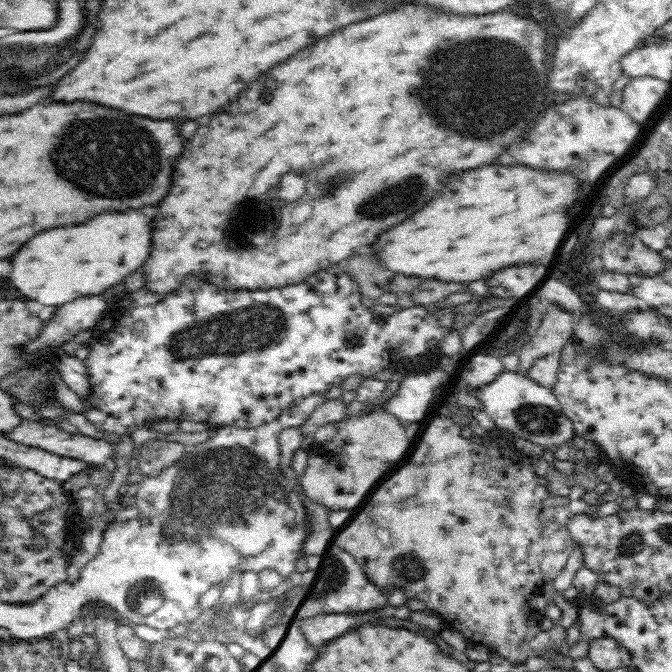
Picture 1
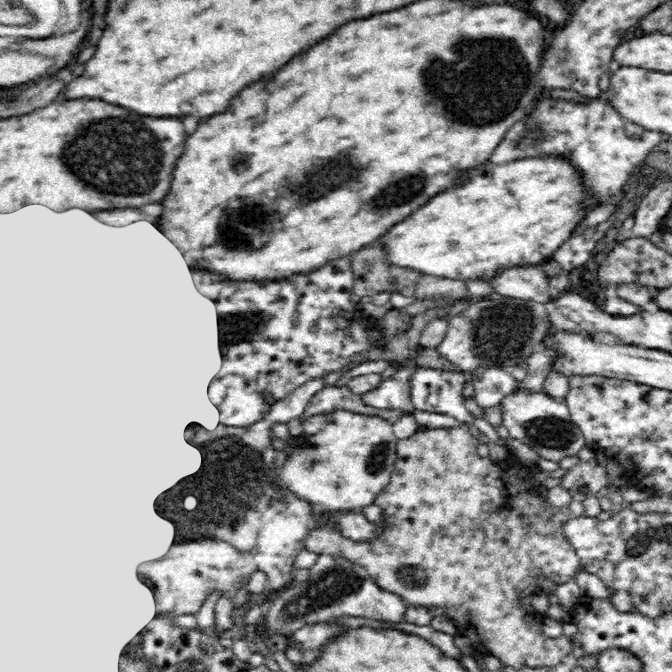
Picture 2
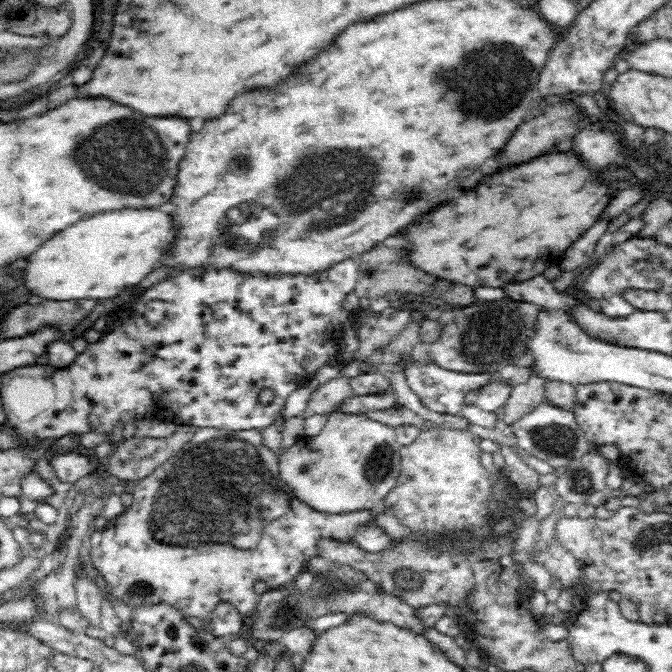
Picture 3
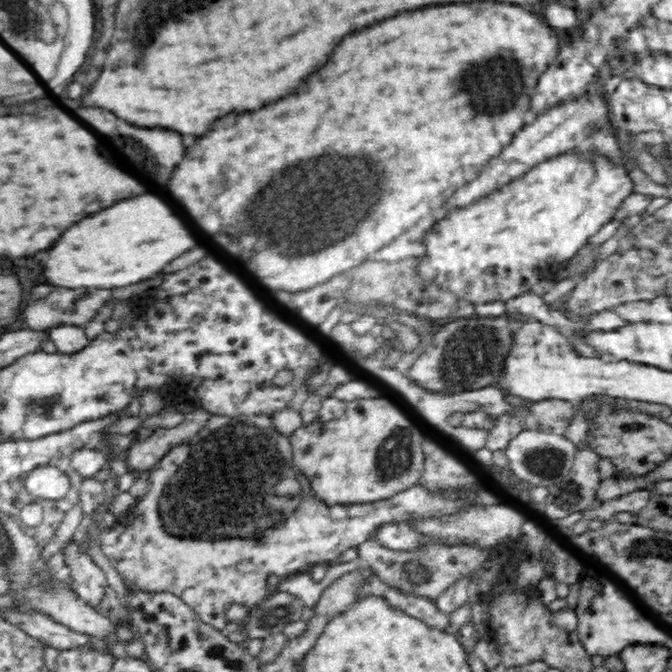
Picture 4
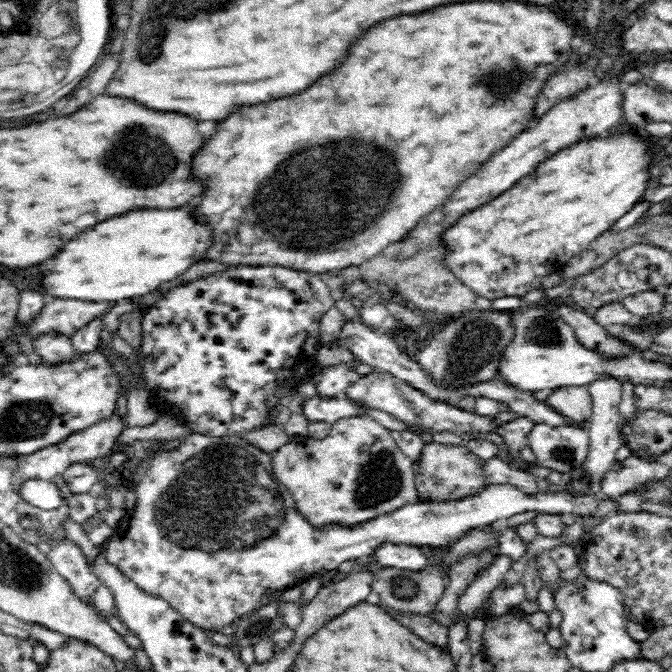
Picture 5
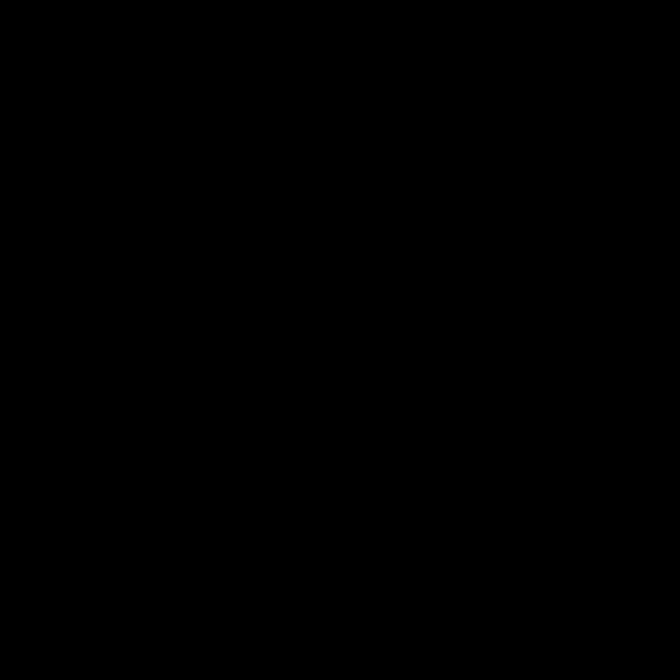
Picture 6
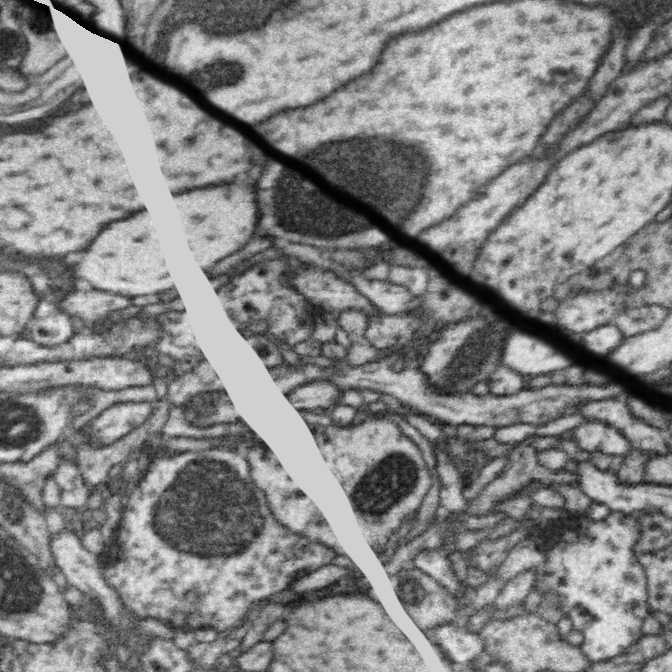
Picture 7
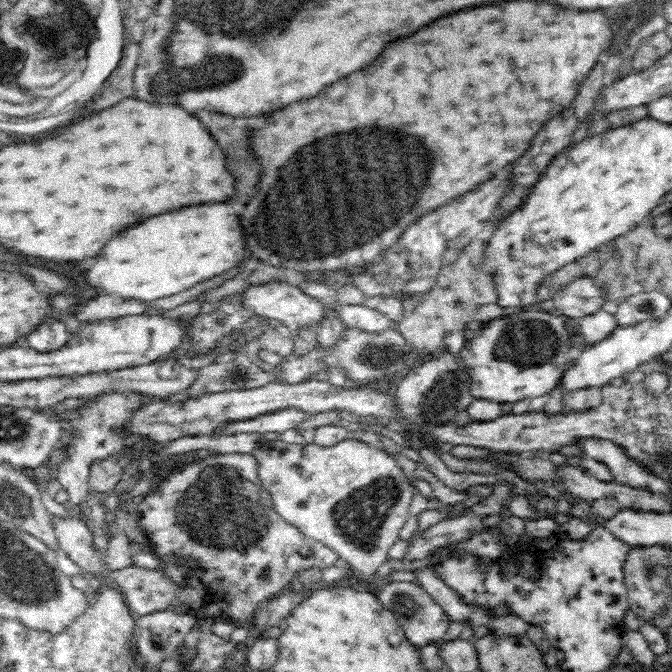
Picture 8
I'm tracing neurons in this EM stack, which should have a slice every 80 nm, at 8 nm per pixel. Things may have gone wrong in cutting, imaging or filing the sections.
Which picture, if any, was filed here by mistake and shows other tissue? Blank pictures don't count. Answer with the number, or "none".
none

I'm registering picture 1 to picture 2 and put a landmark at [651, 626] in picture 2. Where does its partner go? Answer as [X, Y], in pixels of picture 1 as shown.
[646, 623]

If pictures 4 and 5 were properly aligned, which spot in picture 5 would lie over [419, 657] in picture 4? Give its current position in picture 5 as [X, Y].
[411, 666]

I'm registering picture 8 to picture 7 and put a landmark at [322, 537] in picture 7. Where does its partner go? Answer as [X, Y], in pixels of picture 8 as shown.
[330, 537]

